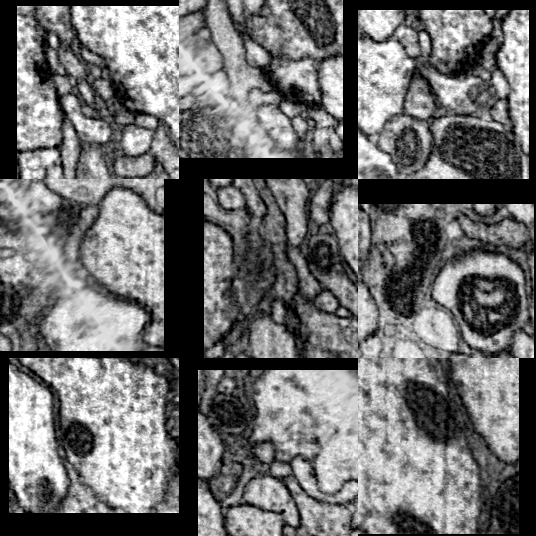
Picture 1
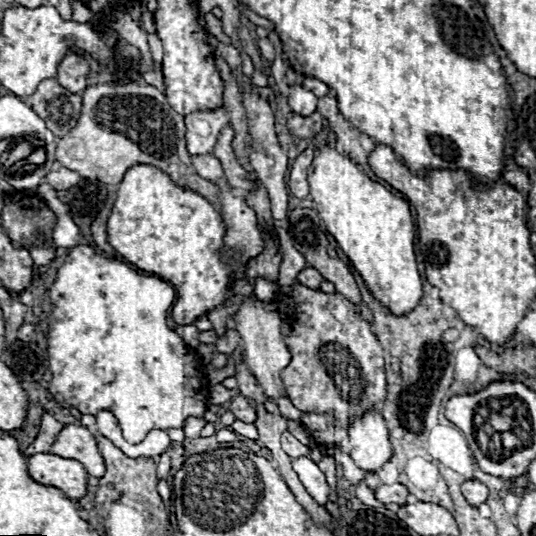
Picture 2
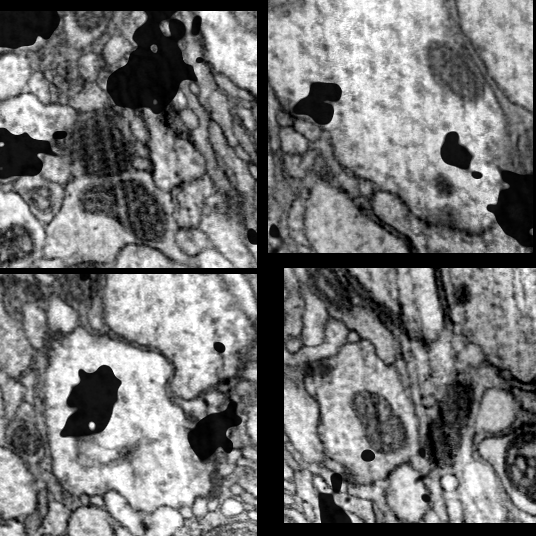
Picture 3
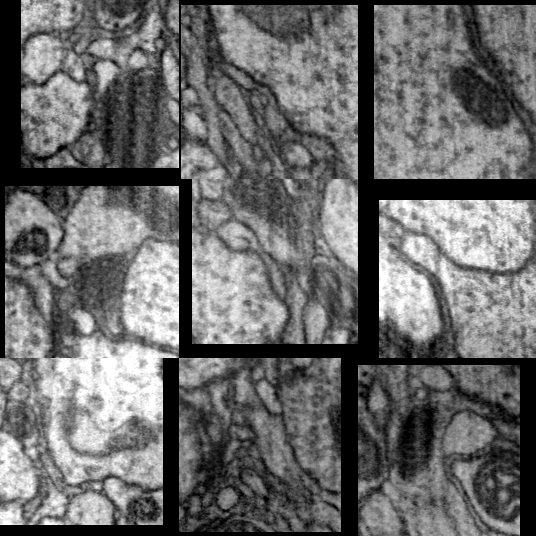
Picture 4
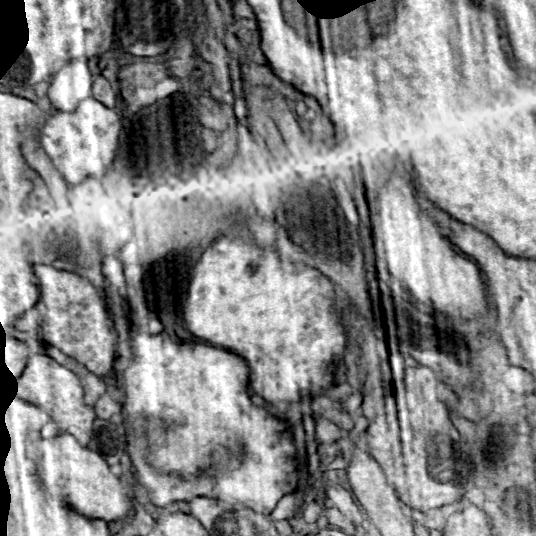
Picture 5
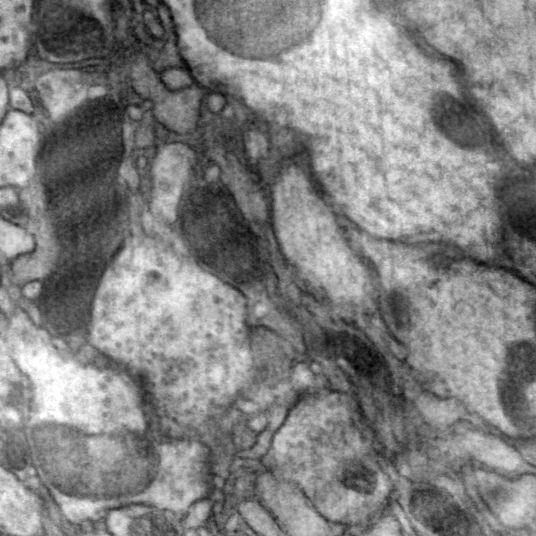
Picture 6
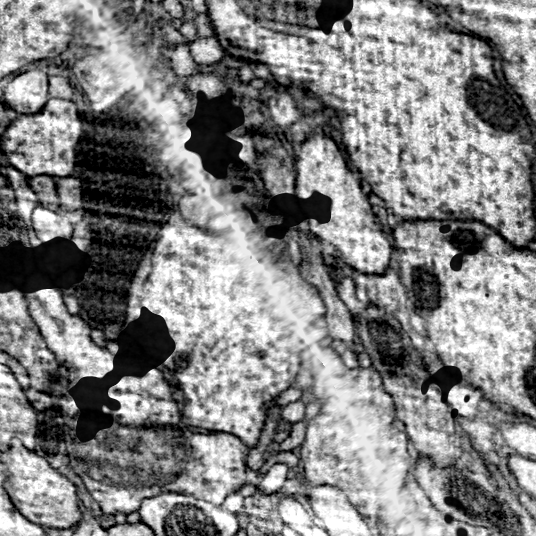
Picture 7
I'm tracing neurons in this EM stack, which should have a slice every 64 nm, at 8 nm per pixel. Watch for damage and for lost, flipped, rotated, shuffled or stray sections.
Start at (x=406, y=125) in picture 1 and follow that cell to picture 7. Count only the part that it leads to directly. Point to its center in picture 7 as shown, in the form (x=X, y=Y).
(x=44, y=187)

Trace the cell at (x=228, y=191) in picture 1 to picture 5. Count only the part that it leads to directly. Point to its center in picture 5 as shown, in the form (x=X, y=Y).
(x=264, y=231)

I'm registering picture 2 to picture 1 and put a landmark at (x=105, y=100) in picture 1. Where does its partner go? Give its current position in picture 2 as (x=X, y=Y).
(x=270, y=65)

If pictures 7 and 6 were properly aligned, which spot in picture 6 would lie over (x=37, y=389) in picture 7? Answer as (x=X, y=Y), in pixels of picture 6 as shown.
(x=4, y=401)

